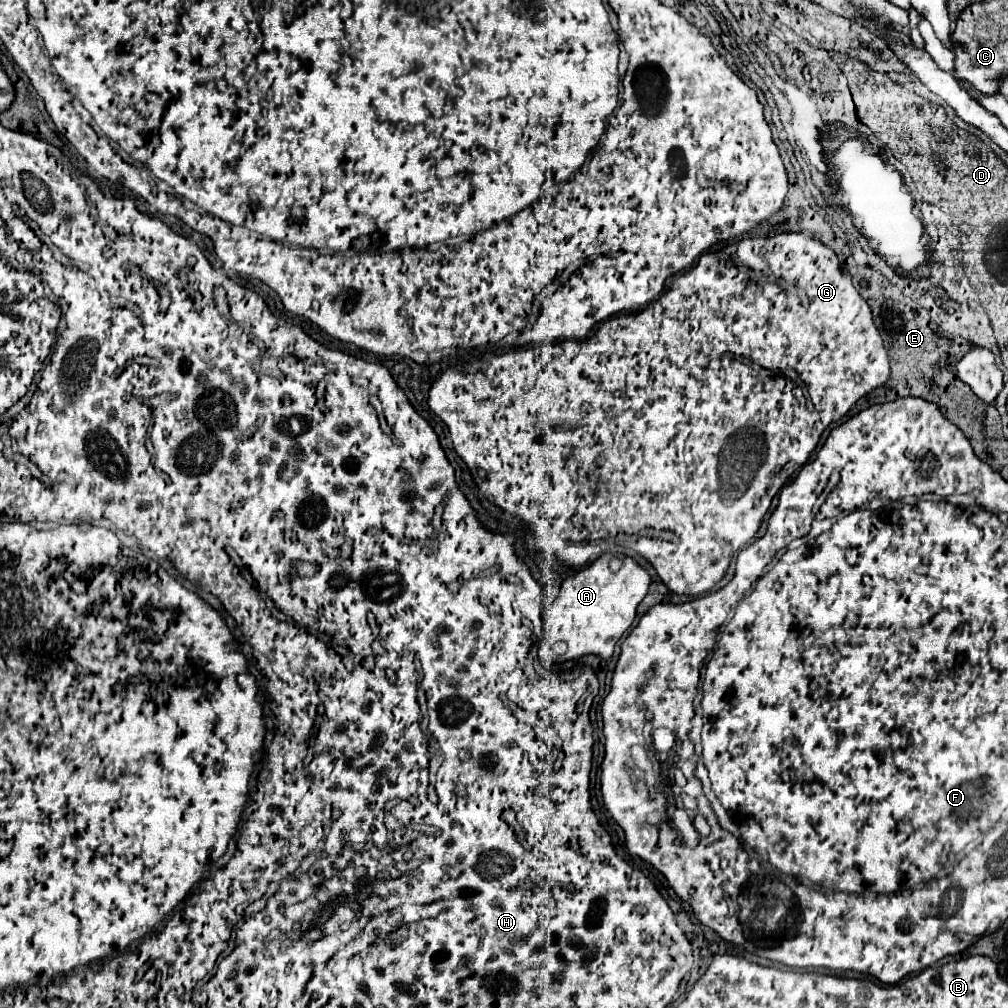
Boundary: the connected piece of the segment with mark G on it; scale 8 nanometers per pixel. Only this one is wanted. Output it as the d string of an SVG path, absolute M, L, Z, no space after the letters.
M780 233L772 237L744 237L720 251L704 253L690 271L672 279L670 289L660 295L660 299L638 313L608 319L586 339L562 339L502 355L484 355L474 363L448 367L432 383L428 407L448 425L454 451L468 465L482 495L498 509L522 519L534 531L529 547L542 555L546 565L553 567L558 561L560 565L579 568L592 557L602 555L606 543L620 535L638 535L646 529L672 531L678 537L676 543L640 537L634 543L635 552L652 563L658 577L672 593L702 595L726 575L734 553L758 533L772 499L784 483L806 465L824 429L842 419L860 397L882 387L888 377L888 353L872 321L870 305L852 285L852 277L836 253L814 237Z

